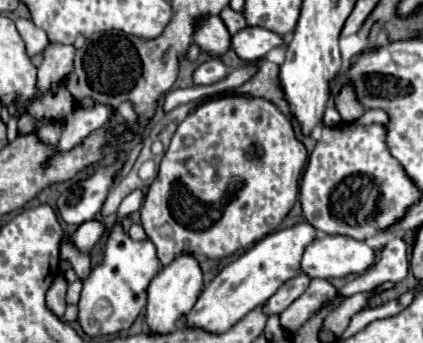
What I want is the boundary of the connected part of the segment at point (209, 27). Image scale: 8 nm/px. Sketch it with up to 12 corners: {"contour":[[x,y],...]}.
{"contour":[[208,17],[194,43],[210,57],[230,51],[230,33],[220,17]]}

